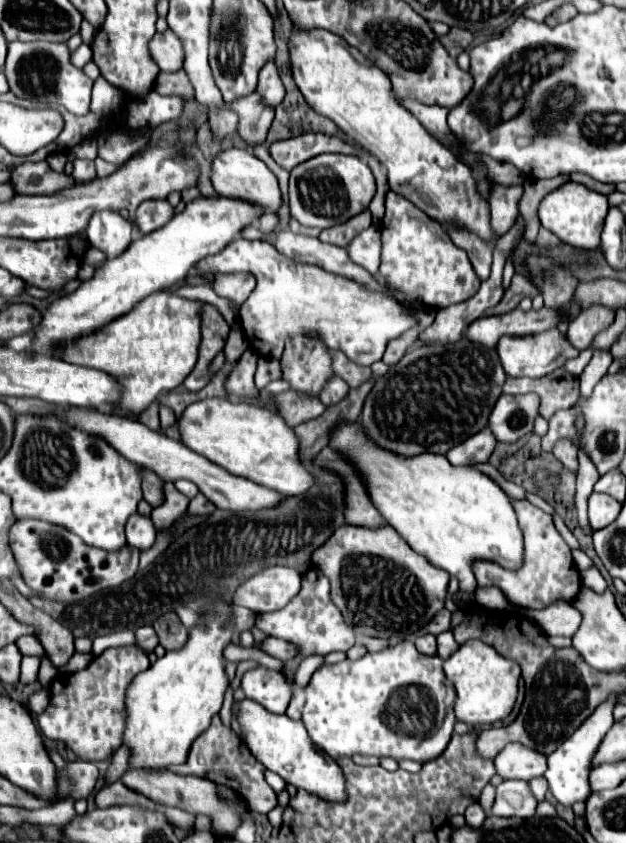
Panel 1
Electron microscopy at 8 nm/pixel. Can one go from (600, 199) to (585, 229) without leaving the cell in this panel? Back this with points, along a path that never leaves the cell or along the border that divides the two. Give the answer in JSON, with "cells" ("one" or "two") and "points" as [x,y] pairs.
{"cells":"one","points":[[586,212]]}

